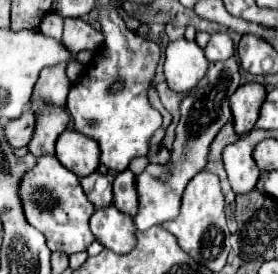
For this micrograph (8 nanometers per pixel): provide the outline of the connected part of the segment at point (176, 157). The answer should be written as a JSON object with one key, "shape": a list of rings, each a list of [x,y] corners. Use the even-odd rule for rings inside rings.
{"shape":[[[231,57],[227,61],[213,61],[207,69],[207,87],[205,89],[193,89],[191,95],[187,95],[181,101],[181,119],[175,129],[175,141],[171,149],[171,157],[165,165],[149,163],[141,175],[137,175],[139,181],[139,211],[133,217],[135,227],[139,231],[147,231],[153,225],[161,225],[169,219],[175,219],[181,205],[181,193],[189,179],[205,169],[207,155],[213,139],[221,131],[225,123],[231,121],[229,111],[229,97],[239,87],[239,65],[237,59]]]}

